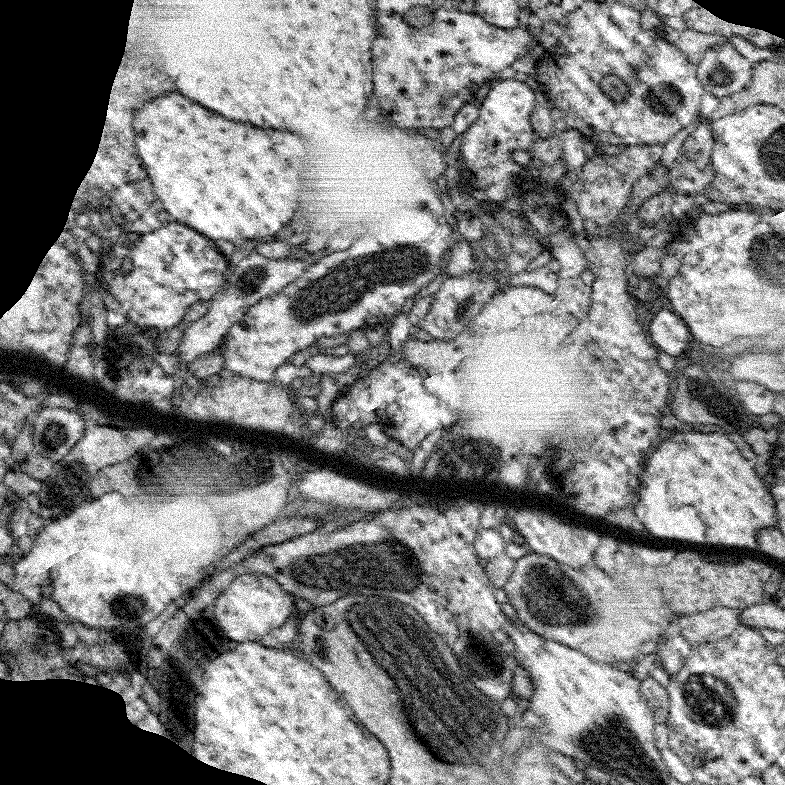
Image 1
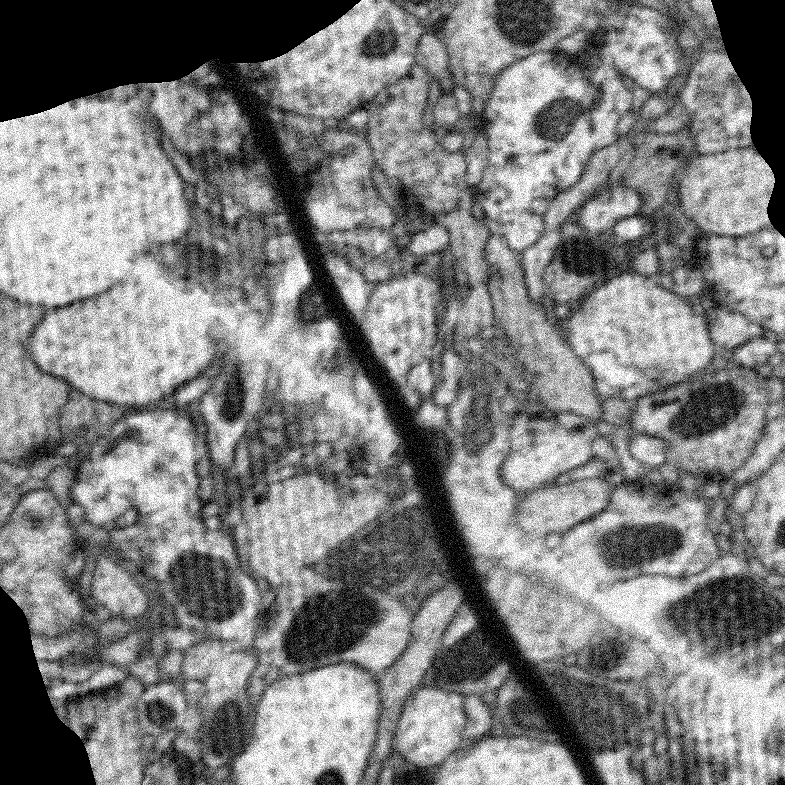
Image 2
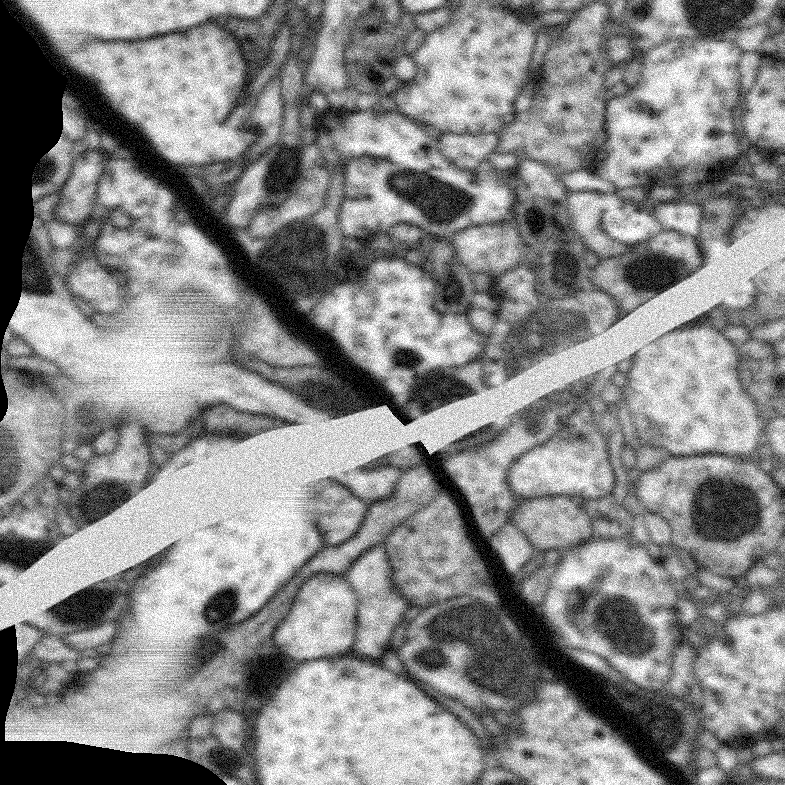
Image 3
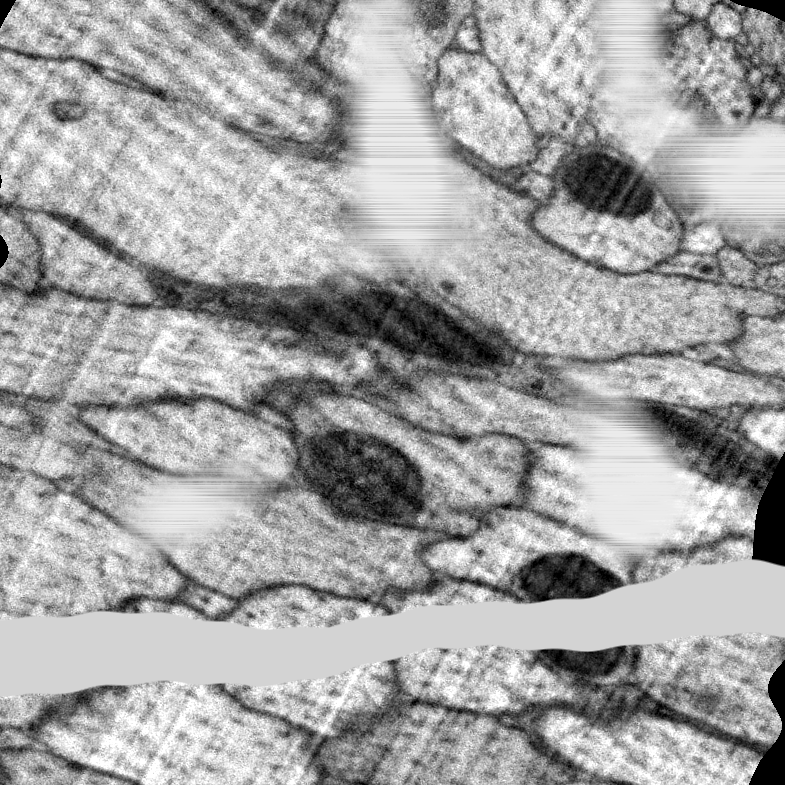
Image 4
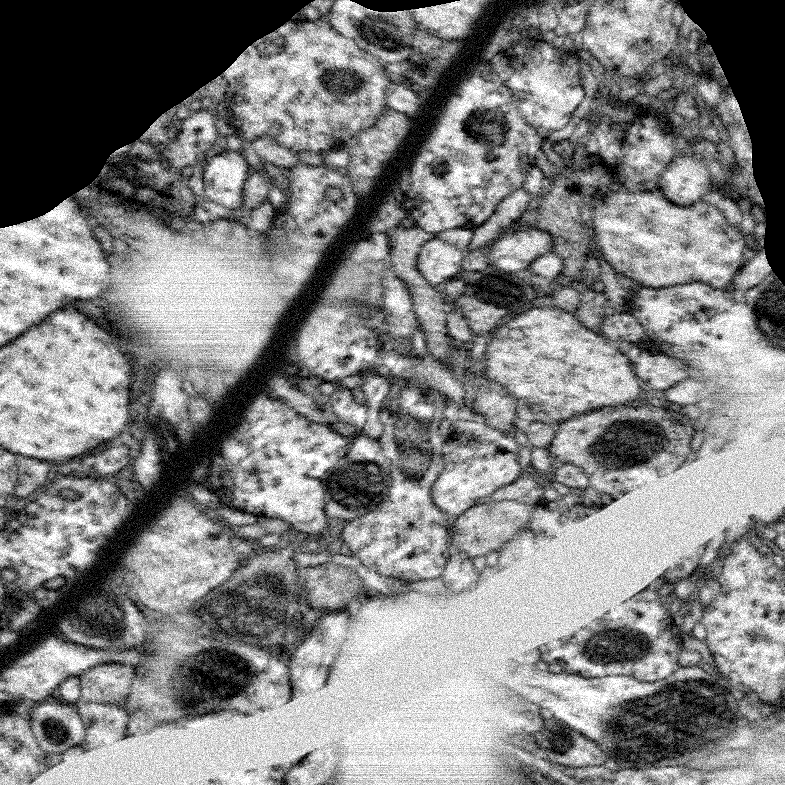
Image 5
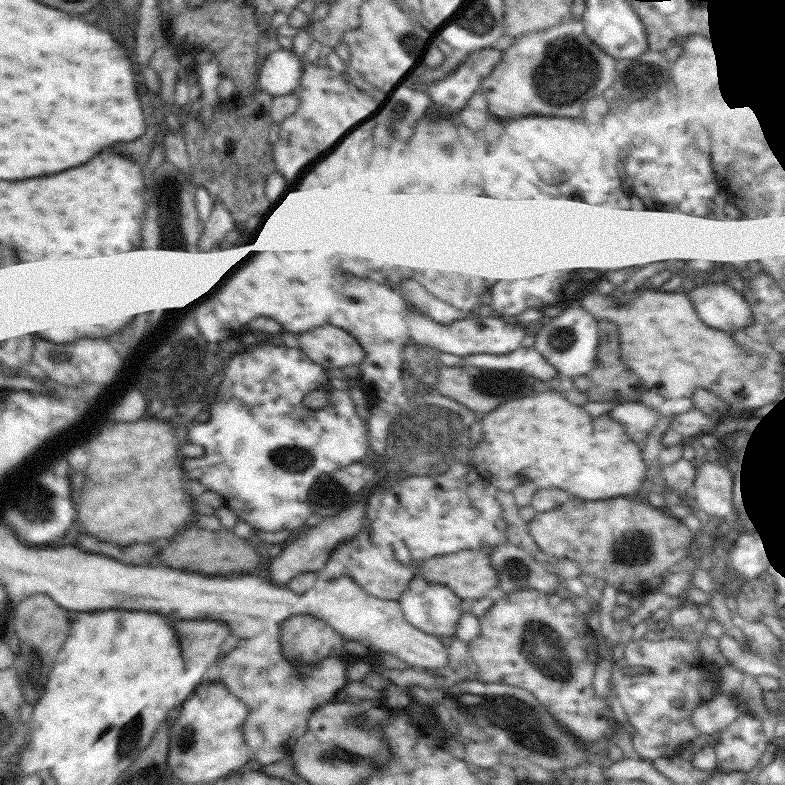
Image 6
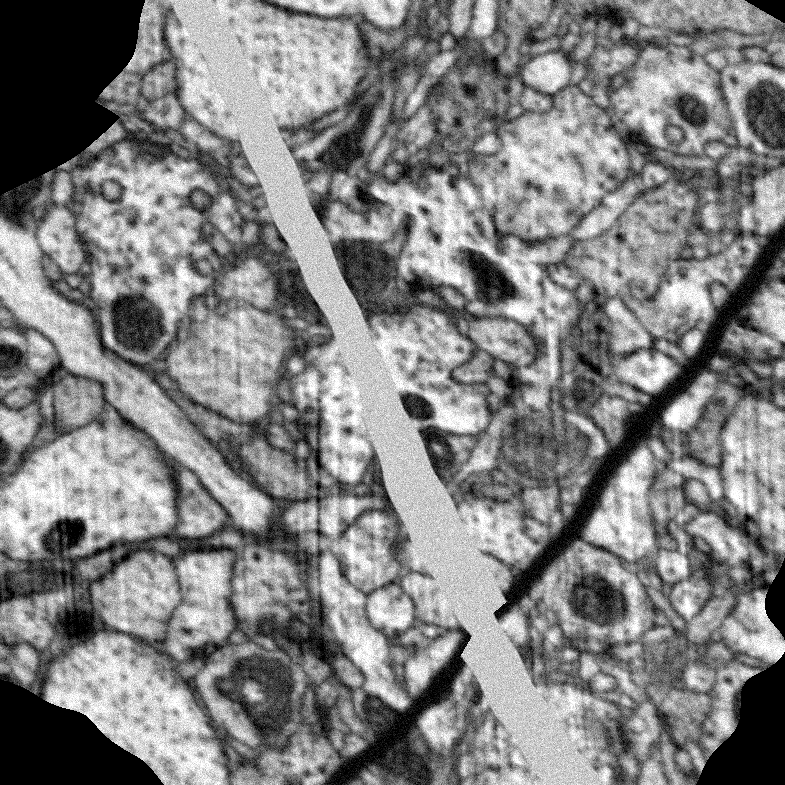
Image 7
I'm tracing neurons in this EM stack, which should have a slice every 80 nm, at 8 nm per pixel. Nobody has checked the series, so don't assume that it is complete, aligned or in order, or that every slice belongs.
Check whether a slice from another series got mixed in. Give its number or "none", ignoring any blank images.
4

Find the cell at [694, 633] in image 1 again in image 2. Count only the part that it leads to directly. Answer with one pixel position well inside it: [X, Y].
[780, 433]

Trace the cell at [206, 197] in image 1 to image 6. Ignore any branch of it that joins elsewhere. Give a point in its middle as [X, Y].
[81, 221]

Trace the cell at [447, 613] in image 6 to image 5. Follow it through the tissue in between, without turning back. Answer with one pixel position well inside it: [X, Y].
[460, 572]

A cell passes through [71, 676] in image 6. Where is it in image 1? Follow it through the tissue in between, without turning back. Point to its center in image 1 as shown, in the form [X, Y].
[123, 557]

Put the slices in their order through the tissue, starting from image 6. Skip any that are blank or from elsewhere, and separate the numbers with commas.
6, 7, 3, 5, 2, 1

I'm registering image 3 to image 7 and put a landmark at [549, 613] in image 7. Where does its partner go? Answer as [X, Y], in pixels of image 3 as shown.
[686, 551]

